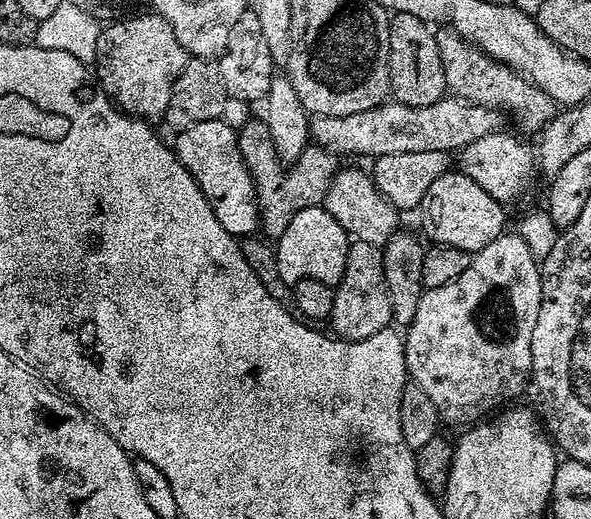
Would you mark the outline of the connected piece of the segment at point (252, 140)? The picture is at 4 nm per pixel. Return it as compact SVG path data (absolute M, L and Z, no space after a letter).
M264 120L248 122L244 127L239 127L238 148L256 186L256 204L260 207L260 230L268 240L280 238L282 232L286 232L286 224L290 224L290 220L294 220L298 212L321 205L333 178L336 177L337 155L315 144L309 144L302 156L298 156L298 160L286 168L274 148L274 140L268 131L267 121Z

